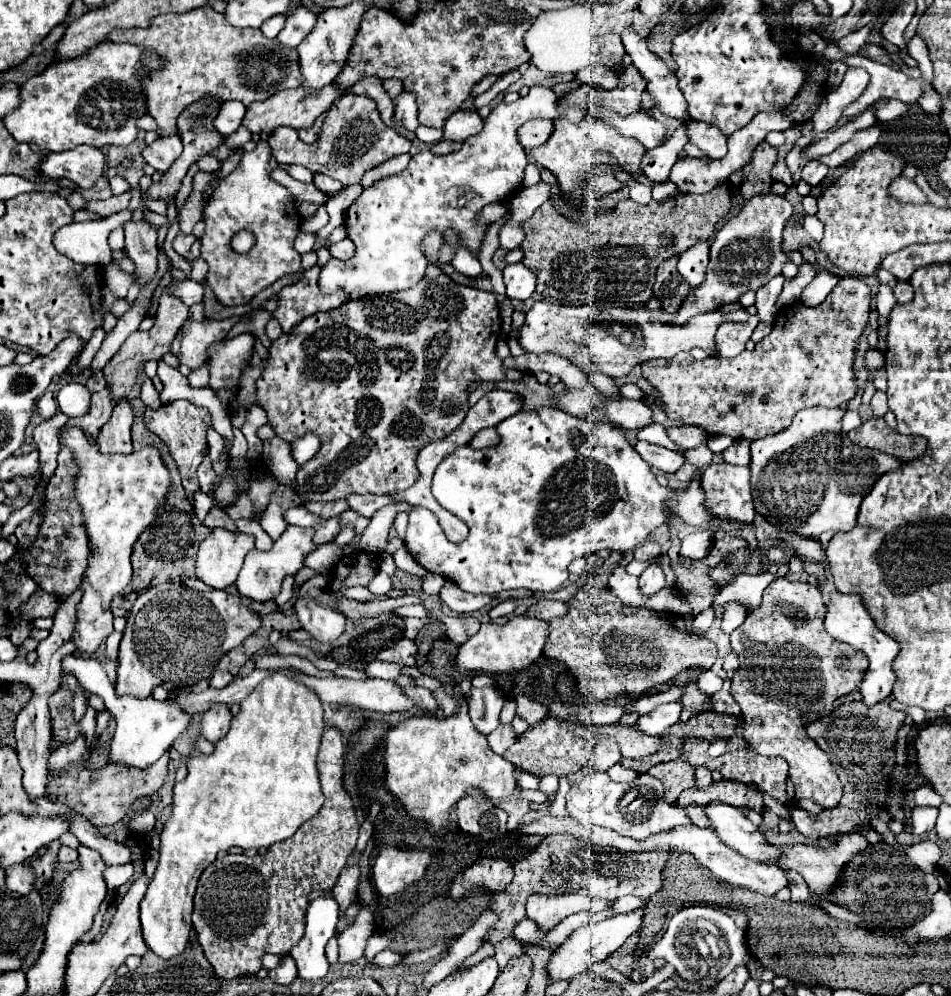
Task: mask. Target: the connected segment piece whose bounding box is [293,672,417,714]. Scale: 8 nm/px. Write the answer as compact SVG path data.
M303 672L293 674L293 678L301 684L305 684L309 690L313 690L323 704L339 704L339 706L348 706L354 708L363 708L363 710L373 710L381 714L389 712L415 712L417 704L409 698L405 698L395 686L395 682L389 680L379 680L379 678L367 678L367 680L354 680L350 678L337 678L337 676L325 676L325 678L315 678Z

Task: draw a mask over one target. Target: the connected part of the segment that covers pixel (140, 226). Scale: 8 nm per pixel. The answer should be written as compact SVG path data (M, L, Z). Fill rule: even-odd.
M127 220L123 224L123 232L125 250L137 264L135 276L141 280L143 286L157 272L157 230L149 222Z

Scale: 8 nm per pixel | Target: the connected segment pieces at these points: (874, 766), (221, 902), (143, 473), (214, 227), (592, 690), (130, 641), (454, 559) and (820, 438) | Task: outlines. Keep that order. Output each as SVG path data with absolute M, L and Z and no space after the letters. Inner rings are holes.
M849 702L835 710L833 716L825 716L807 726L807 734L831 754L837 754L835 768L839 772L841 784L845 788L845 802L841 802L833 810L825 810L819 816L805 812L801 808L789 808L795 828L807 838L825 838L825 836L841 836L849 832L861 832L863 826L869 826L871 818L875 818L883 808L887 808L887 780L891 778L895 762L895 744L897 732L905 722L905 714L893 710L889 702L879 702L875 706L865 706L863 702Z
M329 728L323 734L321 748L317 754L317 768L319 768L319 782L325 796L321 810L307 820L291 836L291 840L283 840L273 844L267 854L263 856L245 856L245 854L227 854L215 860L207 872L203 872L197 894L195 894L195 912L193 912L193 928L197 932L197 940L205 952L205 958L211 962L215 974L221 980L233 980L263 968L261 956L263 954L287 954L297 940L301 940L305 932L305 912L309 906L307 896L313 890L331 890L339 878L341 868L349 852L355 848L359 838L359 824L355 818L355 808L347 792L343 790L343 754L345 742L337 728Z
M63 428L59 436L67 446L71 446L79 466L75 494L91 540L89 566L81 582L83 600L79 604L75 644L77 650L93 654L113 632L113 614L109 610L111 598L123 594L123 590L131 584L131 548L139 538L139 532L143 532L143 528L155 520L155 512L165 500L169 488L169 472L165 464L161 464L159 450L151 446L131 452L129 456L101 454L79 428Z
M259 140L255 150L245 152L237 168L219 182L205 204L207 228L201 236L201 258L209 264L205 280L223 306L249 304L263 288L299 270L301 256L295 252L293 240L299 232L301 216L295 210L291 192L271 178L269 156L269 142ZM239 230L249 230L257 238L249 254L231 250L231 238Z
M585 586L567 602L567 616L549 622L549 636L543 646L543 654L567 666L577 680L577 688L591 702L605 702L615 696L629 696L631 704L645 696L655 686L673 680L681 670L709 670L717 658L717 648L709 638L697 638L685 630L683 618L673 612L655 612L649 608L635 608L623 604L609 588L595 590Z
M165 582L155 588L145 590L135 606L129 612L127 628L123 632L119 644L119 668L117 668L117 682L115 688L119 696L129 694L135 698L147 698L155 686L165 686L167 690L191 688L195 682L203 678L211 678L217 668L217 662L223 654L237 648L247 636L251 636L261 626L259 614L249 610L239 596L227 594L223 590L191 590L183 584Z
M541 408L539 412L521 410L503 420L497 430L503 440L499 448L457 448L439 464L433 476L437 502L449 512L455 512L455 516L469 526L469 536L463 542L451 544L433 512L423 508L413 508L409 512L405 546L413 558L429 572L453 580L465 592L495 594L509 588L553 592L569 578L567 566L571 560L601 548L619 552L633 550L645 542L651 530L669 520L681 520L711 532L717 532L725 524L707 512L699 482L691 482L683 492L659 486L647 462L627 442L625 432L613 424L577 418L557 408Z
M807 408L799 410L789 428L753 440L751 442L751 496L755 512L767 518L773 526L783 532L793 532L805 538L819 538L823 532L847 532L855 526L857 510L861 500L867 496L871 486L889 470L897 468L901 460L883 452L855 446L841 430L841 408Z

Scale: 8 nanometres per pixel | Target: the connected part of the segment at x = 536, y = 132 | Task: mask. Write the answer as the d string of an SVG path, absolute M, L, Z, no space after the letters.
M529 120L517 130L519 144L523 146L525 152L545 144L547 136L551 136L551 120Z

